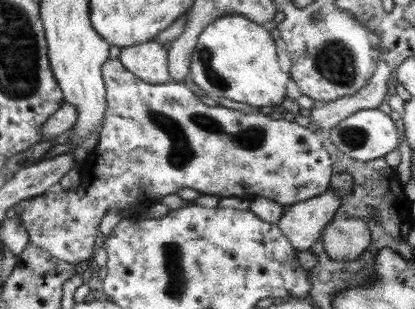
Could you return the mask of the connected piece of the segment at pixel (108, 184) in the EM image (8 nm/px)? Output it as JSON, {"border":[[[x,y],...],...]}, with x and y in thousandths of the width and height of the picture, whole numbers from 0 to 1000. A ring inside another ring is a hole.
{"border":[[[263,191],[246,210],[246,246],[255,285],[255,330],[258,359],[251,372],[251,395],[241,417],[241,447],[234,476],[210,518],[210,550],[195,553],[193,599],[176,615],[152,615],[147,605],[135,602],[130,612],[116,615],[99,631],[89,631],[70,644],[65,670],[55,676],[48,696],[51,722],[67,754],[67,780],[84,799],[96,799],[101,809],[116,812],[128,832],[157,841],[161,851],[195,851],[195,845],[214,841],[222,835],[227,793],[231,790],[234,767],[241,767],[239,725],[260,676],[277,670],[287,686],[289,702],[311,706],[320,696],[335,709],[366,709],[364,673],[373,657],[398,631],[424,625],[441,605],[470,612],[482,628],[525,631],[533,638],[590,638],[590,631],[627,631],[641,638],[653,650],[675,657],[682,667],[701,663],[711,654],[735,650],[749,644],[761,631],[773,631],[788,608],[795,605],[795,579],[800,570],[800,518],[795,515],[793,492],[776,466],[776,440],[757,427],[749,414],[725,408],[708,392],[677,385],[655,385],[643,369],[634,369],[622,350],[612,350],[607,362],[593,369],[590,362],[561,356],[545,343],[504,343],[484,330],[470,301],[463,301],[441,269],[410,269],[364,272],[349,269],[335,256],[323,236],[306,230],[296,207],[284,191]]]}

